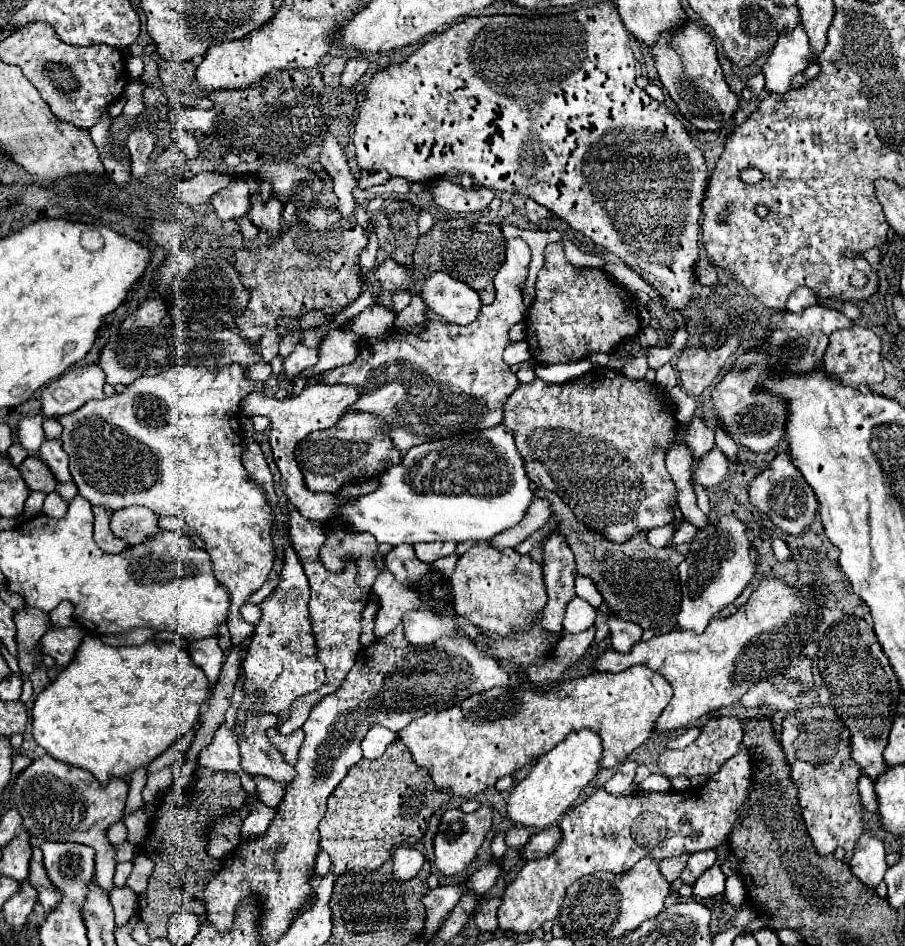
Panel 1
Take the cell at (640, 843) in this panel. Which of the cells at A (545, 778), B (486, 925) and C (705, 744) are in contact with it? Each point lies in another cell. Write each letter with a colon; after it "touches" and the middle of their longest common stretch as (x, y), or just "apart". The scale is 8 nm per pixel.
A: touches (563, 815)
B: touches (496, 915)
C: touches (726, 762)

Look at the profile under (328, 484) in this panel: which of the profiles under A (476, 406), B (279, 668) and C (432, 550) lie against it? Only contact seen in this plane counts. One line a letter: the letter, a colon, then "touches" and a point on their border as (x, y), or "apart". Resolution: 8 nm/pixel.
A: touches (387, 424)
B: apart
C: apart

